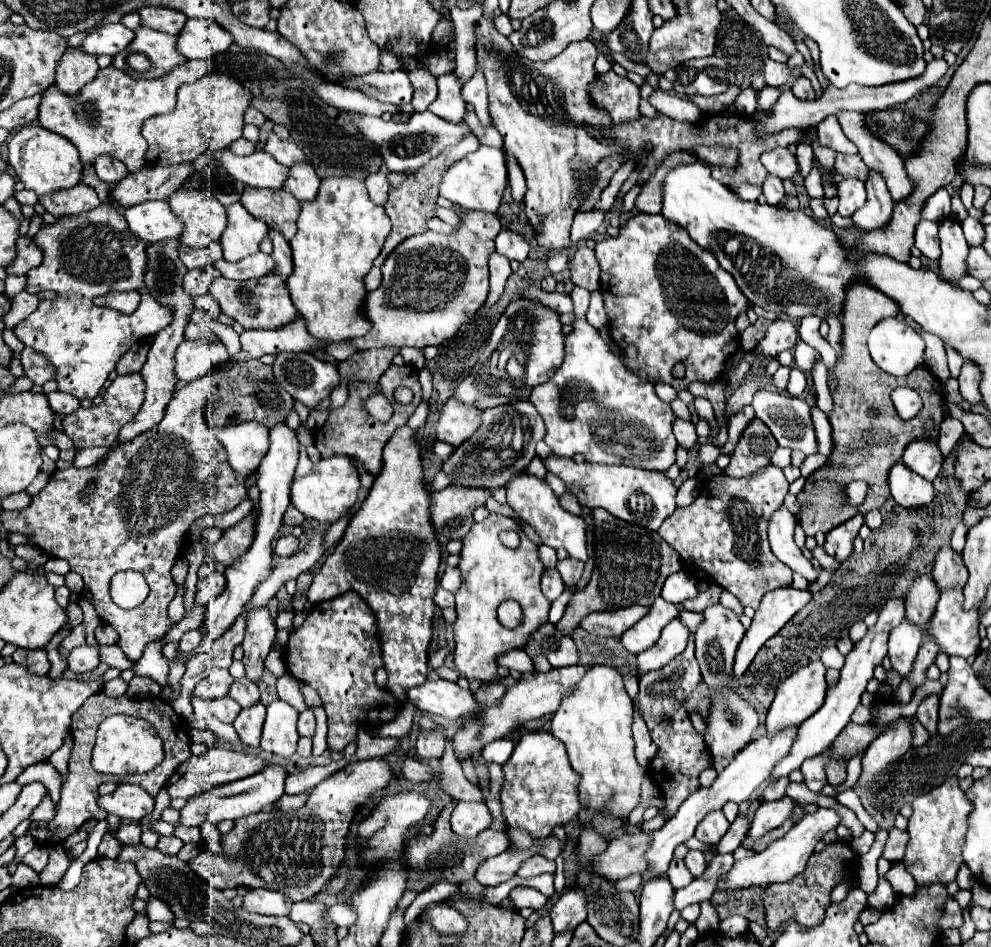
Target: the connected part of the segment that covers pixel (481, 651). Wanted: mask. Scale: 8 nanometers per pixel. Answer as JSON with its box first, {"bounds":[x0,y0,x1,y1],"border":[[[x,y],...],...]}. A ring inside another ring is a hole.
{"bounds":[452,514,548,682],"border":[[[490,514],[484,522],[474,522],[470,532],[462,538],[458,568],[462,572],[462,586],[456,592],[458,618],[452,624],[456,640],[454,664],[468,680],[494,682],[498,680],[498,656],[514,648],[524,648],[528,634],[548,620],[548,600],[540,590],[544,566],[538,560],[538,546],[526,538],[516,520]],[[502,530],[514,530],[520,536],[520,546],[514,550],[506,548],[498,538]],[[506,598],[516,600],[524,612],[522,626],[516,630],[504,628],[496,618],[496,608]]]}

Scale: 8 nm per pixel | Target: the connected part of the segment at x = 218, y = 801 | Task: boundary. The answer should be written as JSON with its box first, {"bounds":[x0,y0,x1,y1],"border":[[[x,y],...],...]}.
{"bounds":[154,762,288,836],"border":[[[274,762],[274,764],[268,764],[258,774],[252,774],[252,776],[242,778],[242,780],[236,780],[232,784],[214,786],[212,790],[206,790],[206,794],[200,794],[200,796],[188,800],[188,804],[180,810],[180,822],[178,824],[168,824],[164,820],[158,820],[154,824],[154,830],[160,836],[172,836],[176,826],[200,826],[204,820],[212,820],[216,824],[216,822],[222,822],[222,820],[238,820],[238,818],[256,814],[260,810],[266,810],[280,796],[284,796],[284,780],[286,780],[286,776],[288,776],[286,766]]]}

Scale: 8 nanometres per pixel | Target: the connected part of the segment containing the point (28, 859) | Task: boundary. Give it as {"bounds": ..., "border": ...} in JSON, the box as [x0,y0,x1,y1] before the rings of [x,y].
{"bounds":[22,846,48,872],"border":[[[36,846],[22,858],[22,862],[28,864],[30,868],[34,868],[36,872],[42,872],[44,866],[48,864],[48,850],[45,847]]]}

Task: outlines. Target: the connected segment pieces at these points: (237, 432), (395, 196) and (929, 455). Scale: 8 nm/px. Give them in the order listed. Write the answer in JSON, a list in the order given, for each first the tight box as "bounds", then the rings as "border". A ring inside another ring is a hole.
[{"bounds":[214,422,268,480],"border":[[[256,422],[216,428],[214,434],[226,448],[228,462],[240,480],[250,478],[268,452],[268,428]]]},{"bounds":[374,132,480,268],"border":[[[470,132],[470,134],[466,134],[456,146],[450,146],[448,150],[444,150],[442,154],[438,154],[436,158],[432,158],[430,162],[426,162],[424,166],[420,166],[420,170],[414,170],[400,186],[390,188],[390,192],[388,192],[388,202],[386,202],[384,208],[386,208],[388,218],[392,220],[392,230],[390,230],[386,242],[384,242],[382,252],[380,252],[378,258],[374,260],[374,266],[376,266],[376,268],[380,268],[380,266],[384,264],[384,260],[388,258],[388,254],[390,254],[404,238],[428,230],[428,228],[426,228],[426,218],[428,218],[428,216],[434,216],[434,206],[436,206],[436,198],[438,198],[436,186],[438,186],[440,176],[446,172],[448,166],[452,166],[456,160],[464,158],[468,152],[474,152],[478,146],[480,146],[480,140]]]},{"bounds":[904,420,942,480],"border":[[[928,420],[924,424],[924,432],[920,438],[916,438],[914,442],[910,442],[910,446],[904,450],[904,464],[918,472],[920,476],[926,476],[926,480],[934,480],[942,468],[942,452],[940,452],[940,446],[938,446],[938,440],[932,438],[932,434],[936,432],[936,422],[934,420]]]}]

